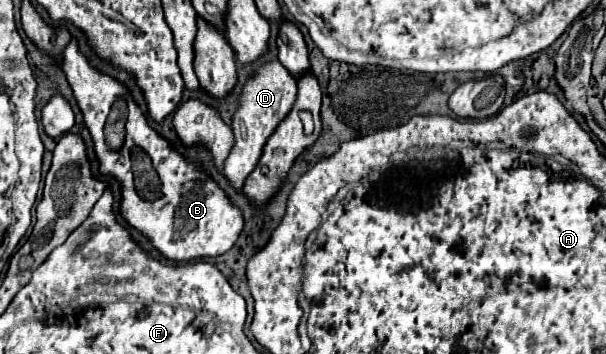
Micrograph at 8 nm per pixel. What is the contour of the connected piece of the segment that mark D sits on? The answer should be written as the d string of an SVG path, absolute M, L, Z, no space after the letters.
M269 59L265 63L261 63L257 67L257 71L253 71L249 75L249 79L245 81L243 89L241 89L241 97L239 97L239 105L237 111L233 115L233 135L235 135L235 145L229 151L229 157L225 159L225 167L223 173L225 177L237 187L243 187L245 177L255 169L259 157L261 157L261 149L265 145L265 141L269 139L269 135L275 131L275 127L279 125L279 121L289 113L293 101L295 101L295 79L289 75L289 71L285 71L285 67L281 67L279 59Z

